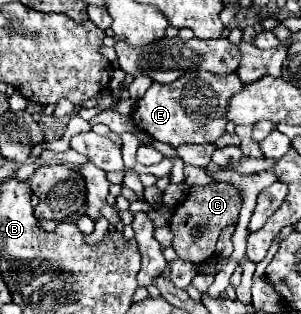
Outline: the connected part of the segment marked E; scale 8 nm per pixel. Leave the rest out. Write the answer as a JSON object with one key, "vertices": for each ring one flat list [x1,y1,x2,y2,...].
{"vertices":[[190,71,168,85,152,83,144,97,136,101,132,119,138,129,172,147,184,143,216,143,216,139,226,131,228,101,242,89,244,83,236,73,212,75,208,71]]}

